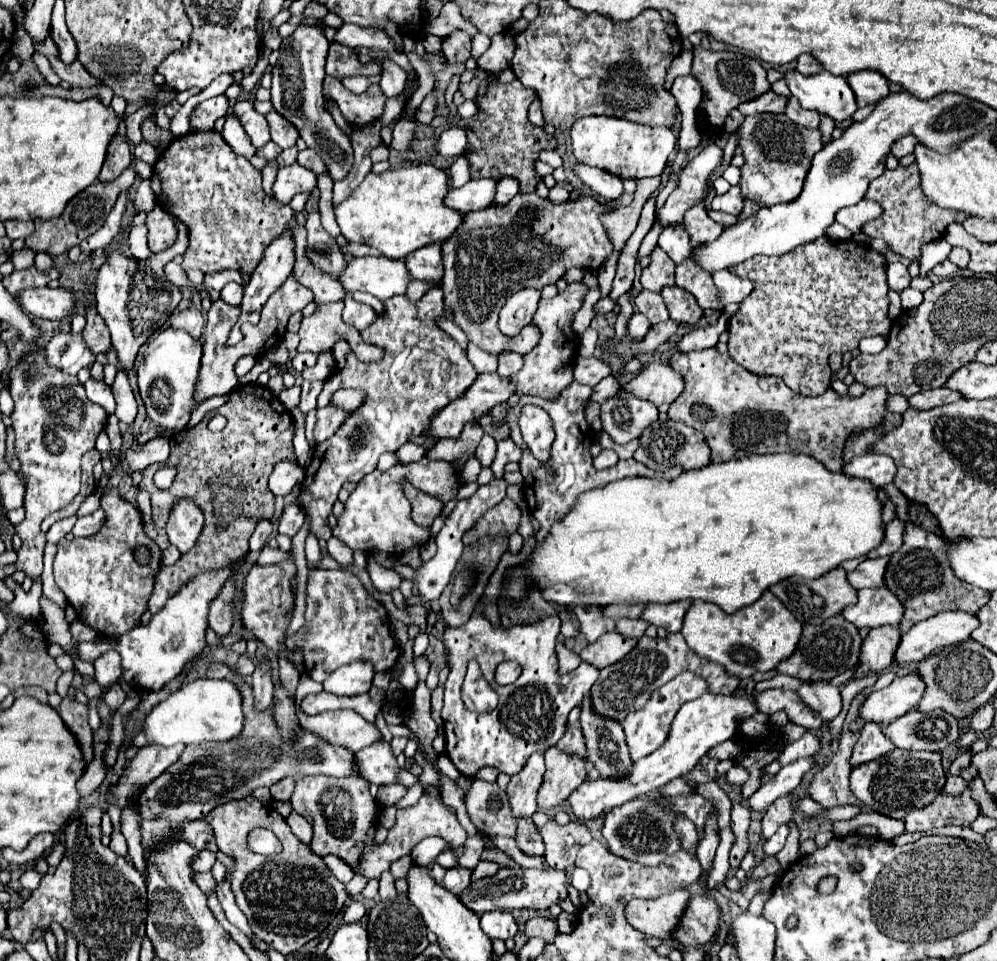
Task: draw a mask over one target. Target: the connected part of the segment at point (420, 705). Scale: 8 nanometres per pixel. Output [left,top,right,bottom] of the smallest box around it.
[404,655,438,758]

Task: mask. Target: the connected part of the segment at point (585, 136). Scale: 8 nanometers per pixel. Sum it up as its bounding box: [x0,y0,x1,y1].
[572,116,676,180]

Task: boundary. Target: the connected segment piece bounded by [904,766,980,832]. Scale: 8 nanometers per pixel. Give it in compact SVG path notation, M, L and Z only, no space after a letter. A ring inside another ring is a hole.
M968 766L960 772L960 776L966 782L966 788L960 796L948 796L940 792L934 802L924 806L922 810L912 810L904 816L906 832L926 832L932 828L956 824L956 826L970 826L978 814L980 806L972 798L970 782L978 776L978 770L974 766Z

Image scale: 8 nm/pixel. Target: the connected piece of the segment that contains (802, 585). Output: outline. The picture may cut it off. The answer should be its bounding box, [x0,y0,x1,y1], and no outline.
[770,568,856,624]

